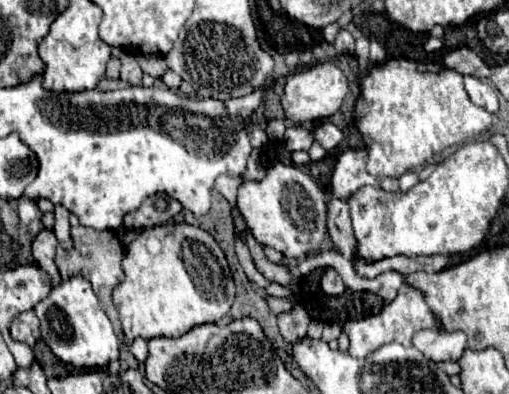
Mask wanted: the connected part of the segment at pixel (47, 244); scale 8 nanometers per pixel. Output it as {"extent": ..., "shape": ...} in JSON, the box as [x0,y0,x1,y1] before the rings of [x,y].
{"extent":[33,230,61,286],"shape":[[[43,230],[39,232],[39,236],[35,238],[33,242],[33,258],[35,262],[49,274],[51,278],[51,284],[57,286],[61,282],[61,276],[59,276],[59,270],[53,262],[55,258],[55,248],[57,248],[57,240],[55,240],[55,234],[51,230]]]}

